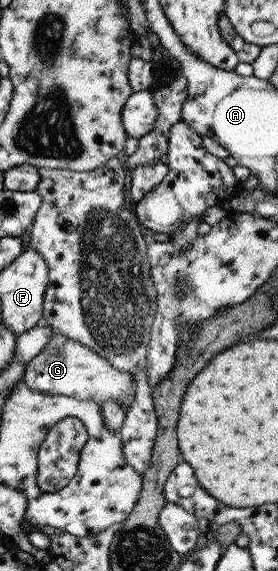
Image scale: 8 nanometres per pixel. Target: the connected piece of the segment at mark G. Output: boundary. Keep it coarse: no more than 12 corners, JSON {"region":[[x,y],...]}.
{"region":[[51,329],[31,390],[131,407],[133,375]]}

